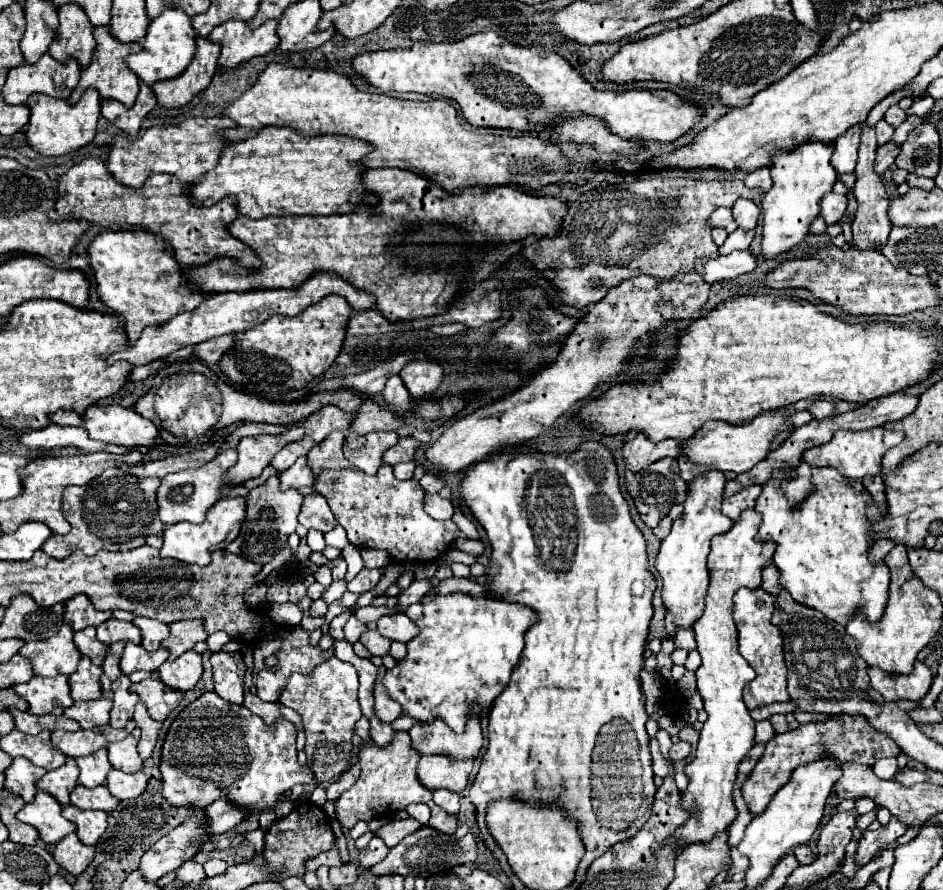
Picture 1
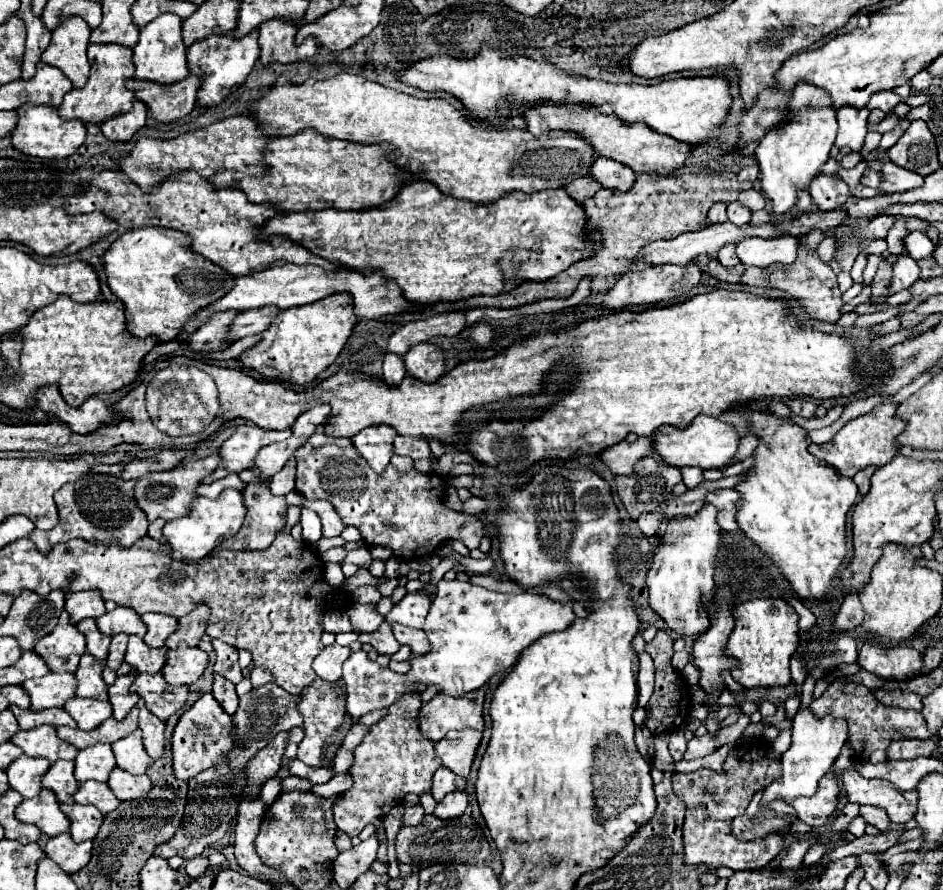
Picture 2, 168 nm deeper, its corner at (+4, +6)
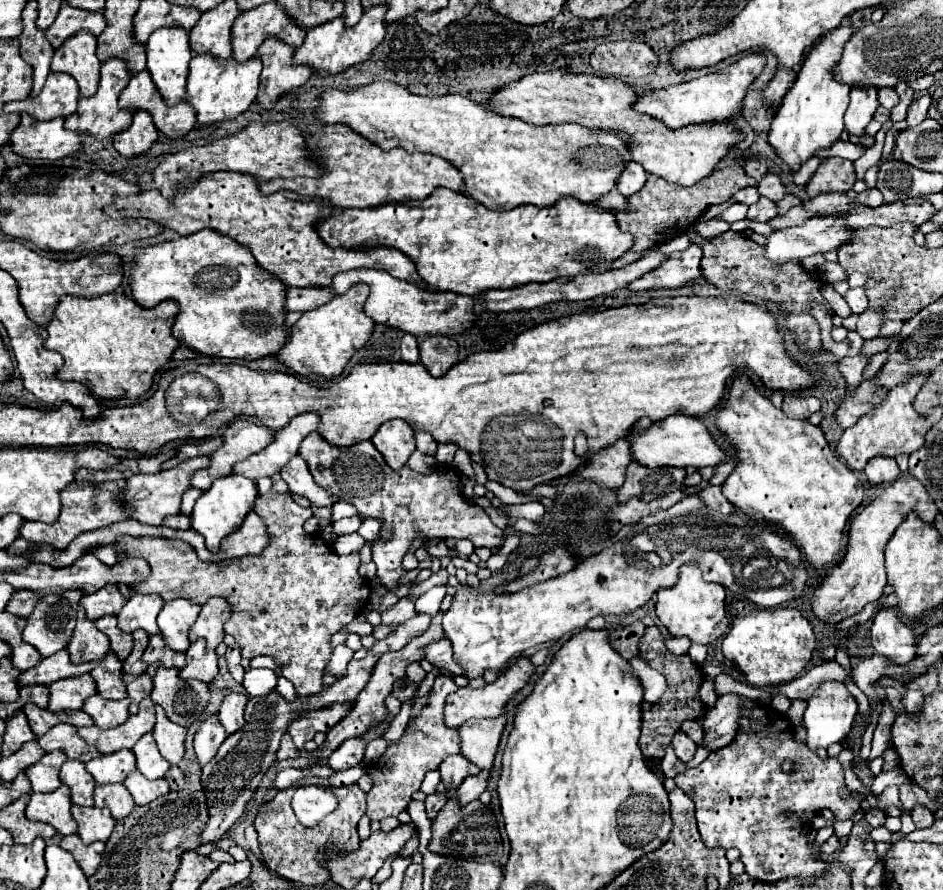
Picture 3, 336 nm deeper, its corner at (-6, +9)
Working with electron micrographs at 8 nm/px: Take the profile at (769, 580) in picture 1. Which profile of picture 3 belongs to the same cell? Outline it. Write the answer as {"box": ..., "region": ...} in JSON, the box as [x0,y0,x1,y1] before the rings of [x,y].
{"box":[786,699,807,726],"region":[[[797,699],[793,700],[791,707],[786,713],[788,720],[793,724],[793,726],[799,726],[802,724],[803,715],[807,708],[807,701]]]}

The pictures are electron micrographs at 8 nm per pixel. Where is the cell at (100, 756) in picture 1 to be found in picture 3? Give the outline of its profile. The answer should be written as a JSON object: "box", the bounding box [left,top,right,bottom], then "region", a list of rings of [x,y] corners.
{"box":[85,750,135,784],"region":[[[119,750],[115,754],[101,754],[85,764],[87,772],[97,784],[123,782],[131,770],[135,770],[135,756],[131,750]]]}

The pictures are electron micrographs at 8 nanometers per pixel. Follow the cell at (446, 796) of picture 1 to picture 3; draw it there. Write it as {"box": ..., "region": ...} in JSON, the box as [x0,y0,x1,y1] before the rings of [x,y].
{"box":[439,754,479,790],"region":[[[455,754],[447,760],[441,762],[439,766],[441,772],[441,780],[449,790],[455,790],[467,776],[473,776],[479,772],[479,768],[475,768],[469,760],[465,760],[461,754]]]}

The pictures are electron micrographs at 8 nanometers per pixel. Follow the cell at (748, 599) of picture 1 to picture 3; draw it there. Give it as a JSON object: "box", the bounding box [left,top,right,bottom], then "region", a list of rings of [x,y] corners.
{"box":[723,602,815,686],"region":[[[733,602],[729,608],[731,630],[723,638],[723,656],[739,666],[753,686],[791,682],[807,666],[815,648],[815,634],[809,620],[797,608],[757,608],[751,602]]]}

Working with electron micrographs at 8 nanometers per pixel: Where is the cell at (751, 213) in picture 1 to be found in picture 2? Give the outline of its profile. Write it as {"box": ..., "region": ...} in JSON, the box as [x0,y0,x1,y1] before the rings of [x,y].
{"box":[739,189,767,211],"region":[[[747,189],[747,191],[741,191],[739,193],[739,203],[749,207],[751,211],[757,211],[757,209],[763,209],[767,205],[763,193],[759,189]]]}

